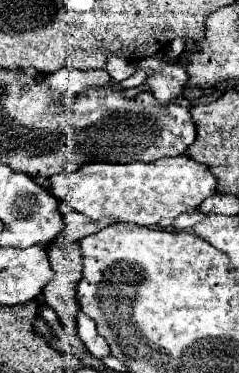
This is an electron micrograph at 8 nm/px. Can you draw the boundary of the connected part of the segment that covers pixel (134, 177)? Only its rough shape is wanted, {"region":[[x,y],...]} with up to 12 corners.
{"region":[[189,155],[89,163],[49,189],[97,221],[143,227],[217,189]]}

